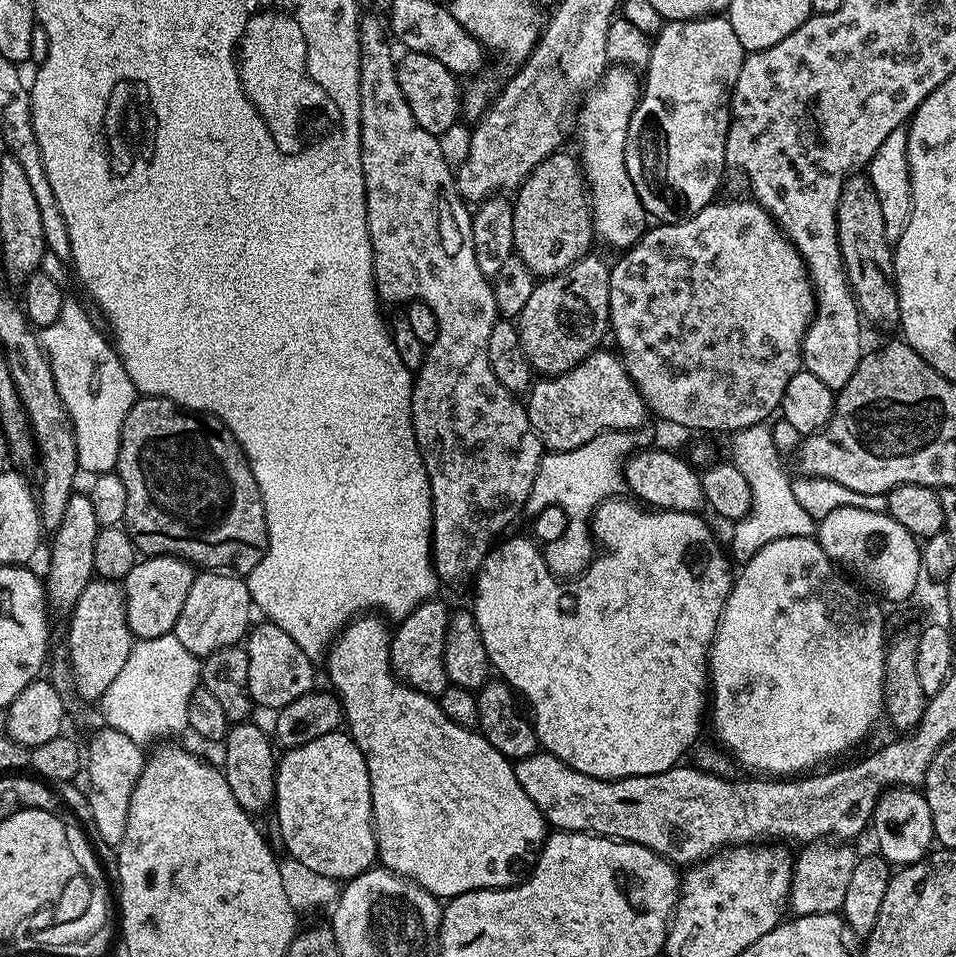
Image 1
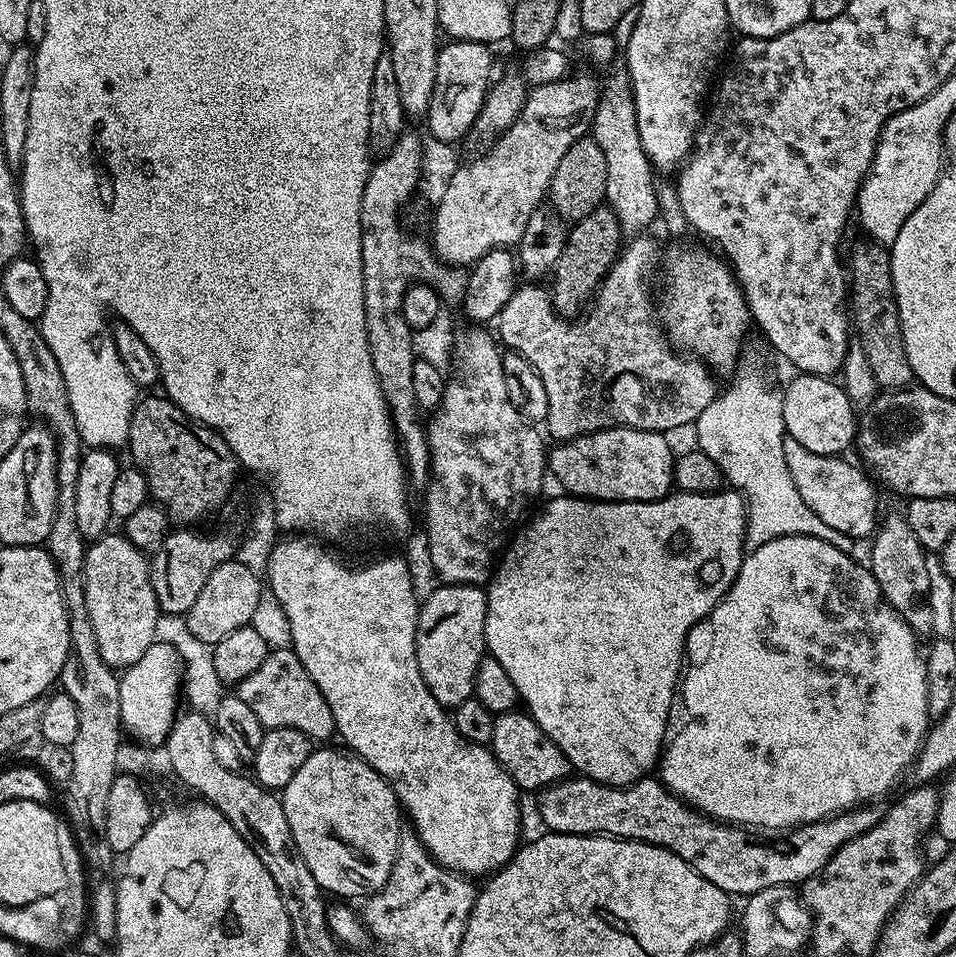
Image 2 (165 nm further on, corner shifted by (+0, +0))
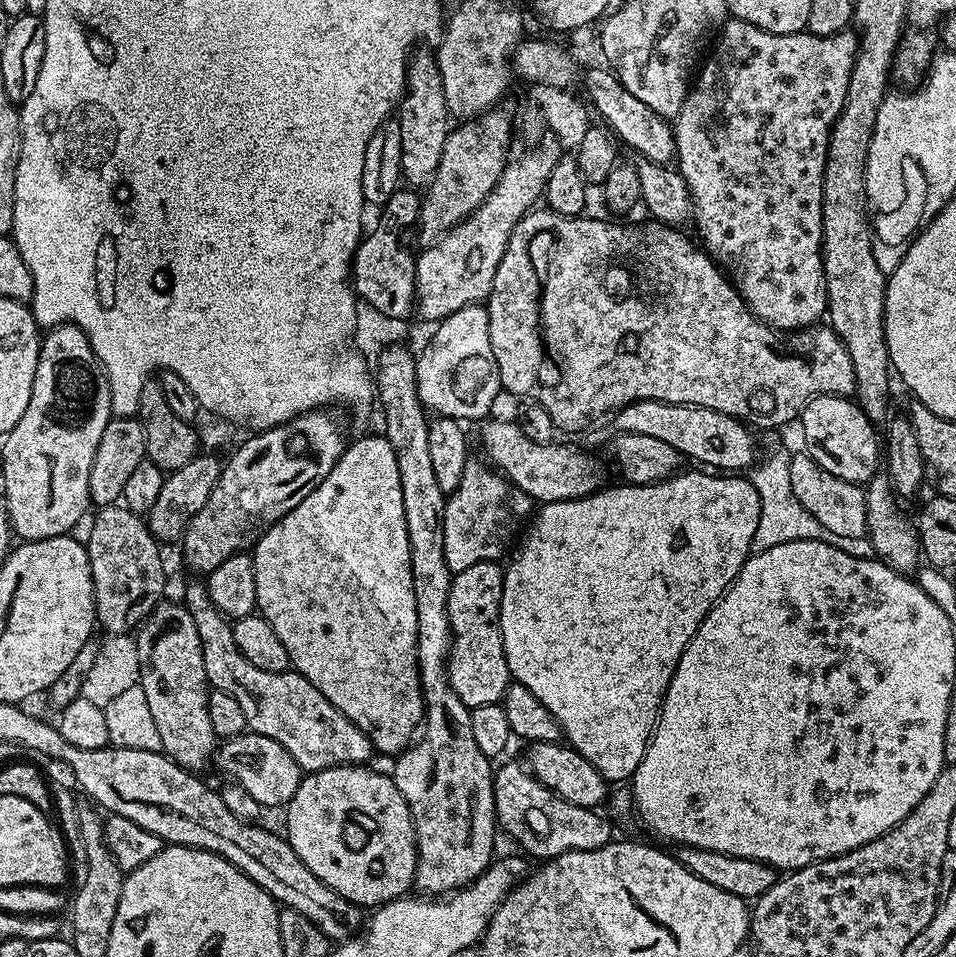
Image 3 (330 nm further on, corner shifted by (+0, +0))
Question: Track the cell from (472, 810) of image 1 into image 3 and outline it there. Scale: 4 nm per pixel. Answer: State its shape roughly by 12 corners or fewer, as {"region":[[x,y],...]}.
{"region":[[387,436],[251,553],[288,663],[399,754],[424,718]]}

